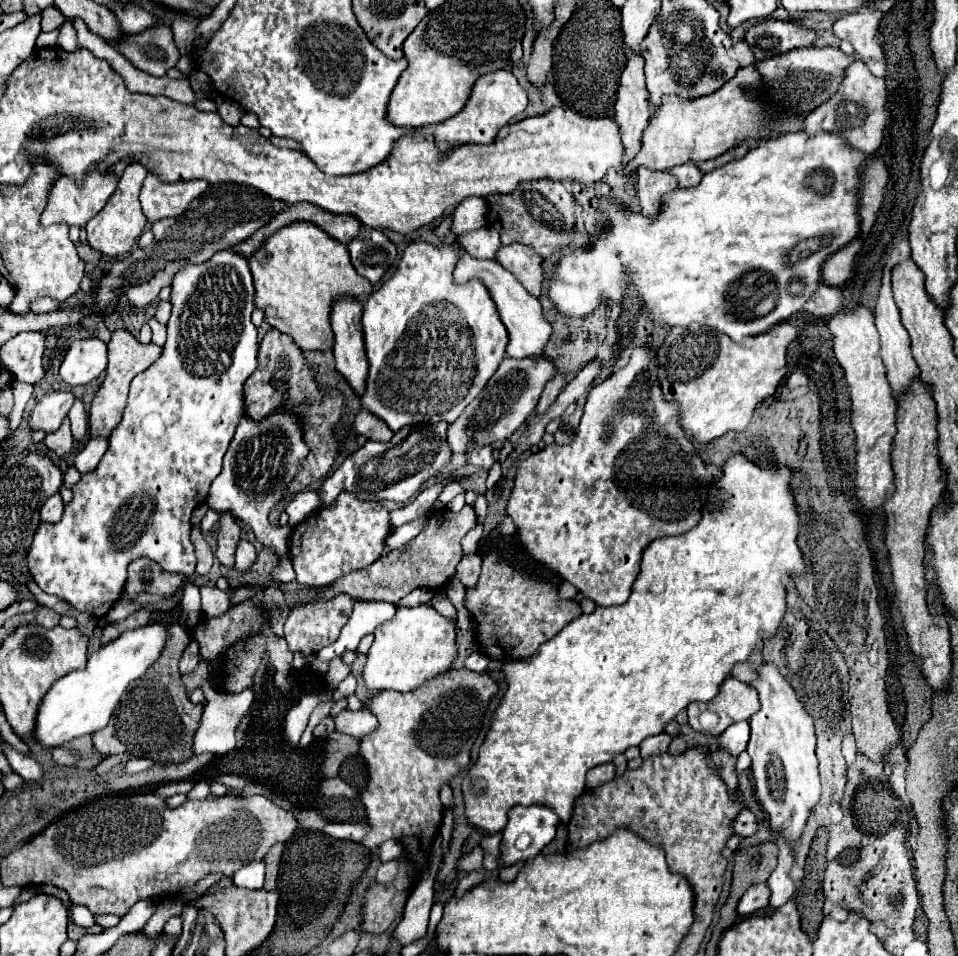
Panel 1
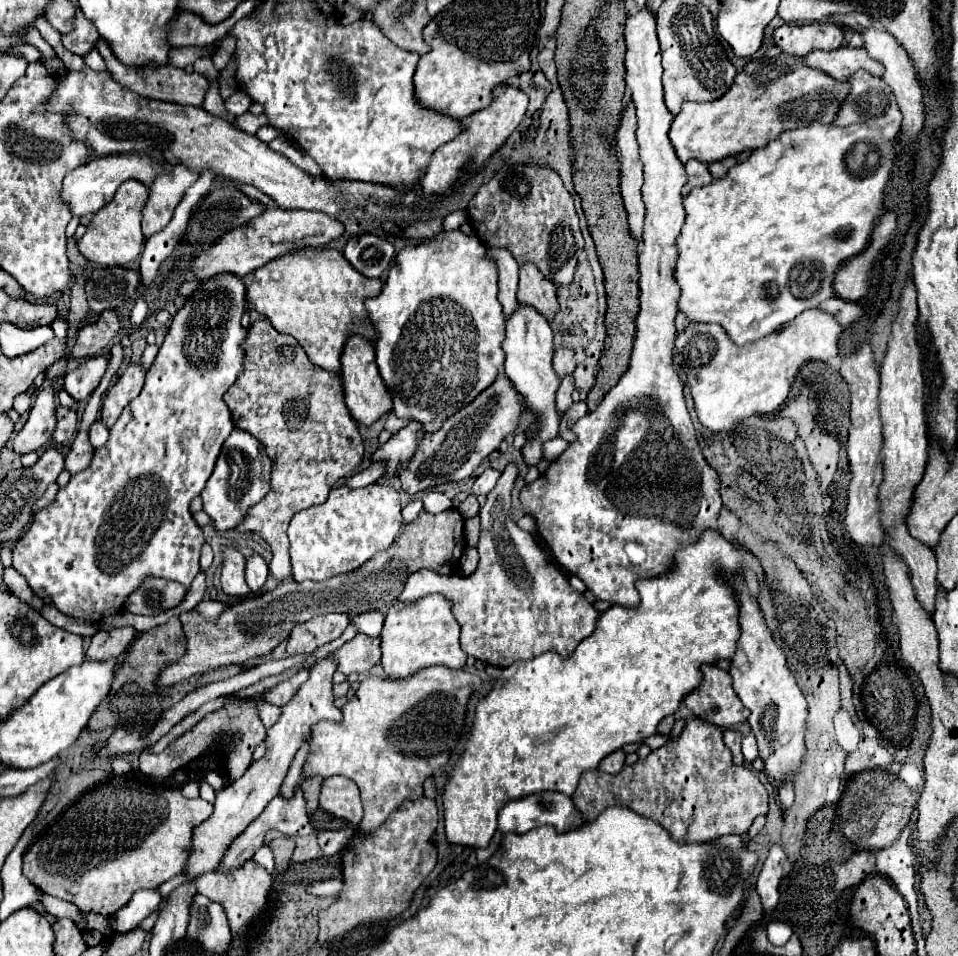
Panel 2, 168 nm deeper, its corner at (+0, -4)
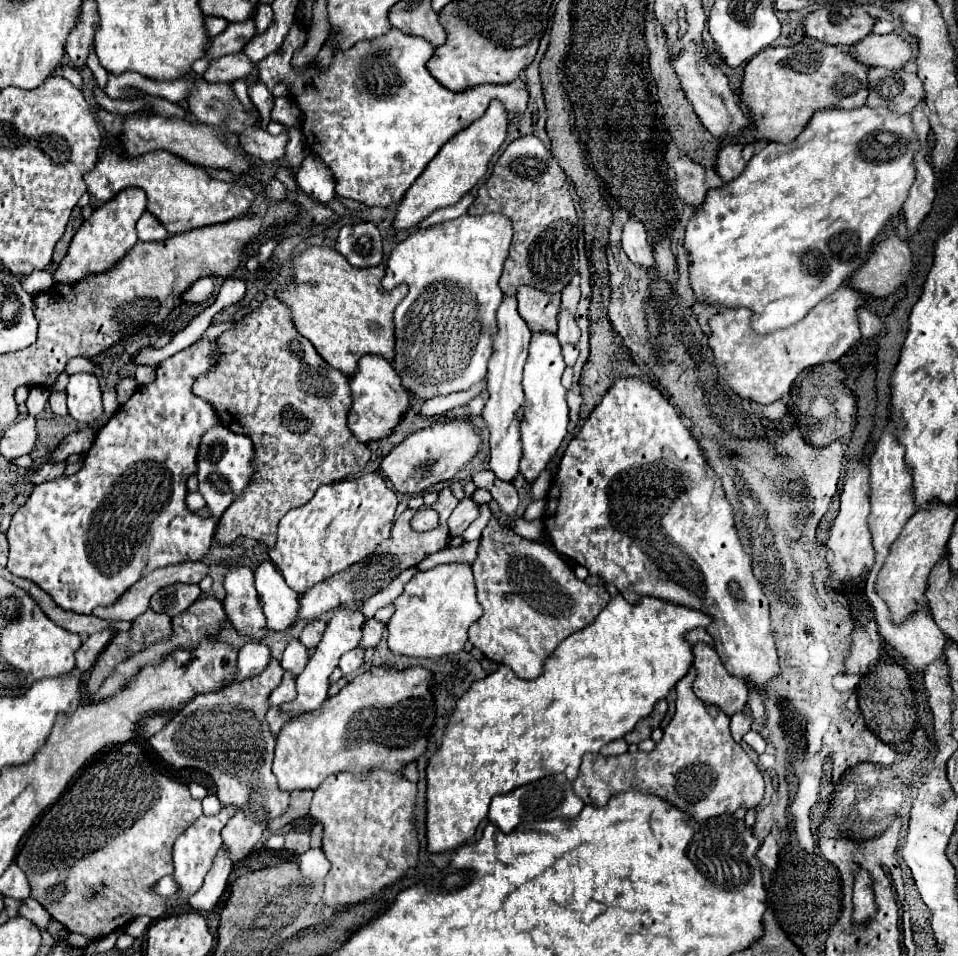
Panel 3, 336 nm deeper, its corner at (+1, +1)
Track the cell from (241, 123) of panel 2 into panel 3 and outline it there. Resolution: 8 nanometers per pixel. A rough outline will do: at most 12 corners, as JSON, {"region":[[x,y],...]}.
{"region":[[275,98],[271,112],[285,128],[301,128],[301,110],[291,98]]}

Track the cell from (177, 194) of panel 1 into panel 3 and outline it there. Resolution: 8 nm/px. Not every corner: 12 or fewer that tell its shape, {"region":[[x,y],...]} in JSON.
{"region":[[149,212],[137,222],[141,242],[167,238],[169,232]]}

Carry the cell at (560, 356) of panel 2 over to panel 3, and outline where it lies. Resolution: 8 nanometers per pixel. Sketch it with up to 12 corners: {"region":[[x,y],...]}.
{"region":[[569,310],[559,312],[559,342],[579,340],[579,326]]}

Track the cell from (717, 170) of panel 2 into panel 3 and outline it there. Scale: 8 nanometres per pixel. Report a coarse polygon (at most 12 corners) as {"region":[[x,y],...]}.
{"region":[[725,144],[717,174],[725,182],[743,172],[753,144]]}

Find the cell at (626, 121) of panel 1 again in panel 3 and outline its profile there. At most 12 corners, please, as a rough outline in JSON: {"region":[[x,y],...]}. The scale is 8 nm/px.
{"region":[[631,218],[623,230],[623,250],[645,270],[655,268],[645,226]]}

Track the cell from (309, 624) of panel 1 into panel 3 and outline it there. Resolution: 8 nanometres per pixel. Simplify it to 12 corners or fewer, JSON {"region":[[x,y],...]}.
{"region":[[311,620],[303,628],[299,640],[309,648],[319,644],[325,624]]}

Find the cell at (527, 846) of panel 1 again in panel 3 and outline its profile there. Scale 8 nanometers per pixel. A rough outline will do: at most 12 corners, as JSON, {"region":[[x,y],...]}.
{"region":[[565,774],[499,794],[487,818],[521,822],[575,818],[583,800]]}

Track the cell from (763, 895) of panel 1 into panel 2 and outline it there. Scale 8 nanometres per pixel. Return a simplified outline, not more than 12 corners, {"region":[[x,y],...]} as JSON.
{"region":[[772,845],[756,883],[764,911],[780,899],[784,849]]}

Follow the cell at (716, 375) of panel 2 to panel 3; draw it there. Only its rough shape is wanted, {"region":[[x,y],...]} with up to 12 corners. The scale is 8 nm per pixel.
{"region":[[849,284],[803,320],[753,332],[751,308],[709,322],[717,372],[757,404],[859,344]]}

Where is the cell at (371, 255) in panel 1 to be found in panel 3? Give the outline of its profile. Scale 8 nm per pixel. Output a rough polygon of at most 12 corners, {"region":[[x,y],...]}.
{"region":[[375,222],[339,230],[335,250],[351,266],[379,266],[383,240]]}

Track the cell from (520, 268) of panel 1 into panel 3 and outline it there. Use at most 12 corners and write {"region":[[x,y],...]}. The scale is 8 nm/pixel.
{"region":[[519,288],[531,332],[557,332],[561,294]]}

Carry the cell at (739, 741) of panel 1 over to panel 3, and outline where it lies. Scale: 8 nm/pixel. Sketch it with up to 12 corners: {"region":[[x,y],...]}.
{"region":[[757,730],[743,736],[757,754],[765,752],[767,742]]}

